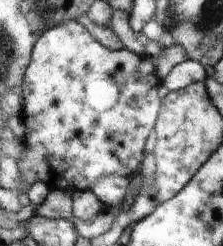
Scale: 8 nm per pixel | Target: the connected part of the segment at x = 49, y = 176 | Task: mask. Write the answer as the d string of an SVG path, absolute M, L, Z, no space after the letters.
M67 20L57 24L55 27L45 30L34 43L30 64L26 67L24 84L24 122L26 122L26 142L25 158L19 160L19 165L23 174L25 185L31 186L41 180L48 186L49 190L60 188L68 191L90 191L92 186L103 176L109 174L123 174L133 176L138 172L144 154L144 142L152 129L155 127L157 116L159 115L161 100L158 97L158 86L162 80L157 75L157 68L154 67L148 56L136 54L128 49L113 51L104 47L92 34L75 20Z

